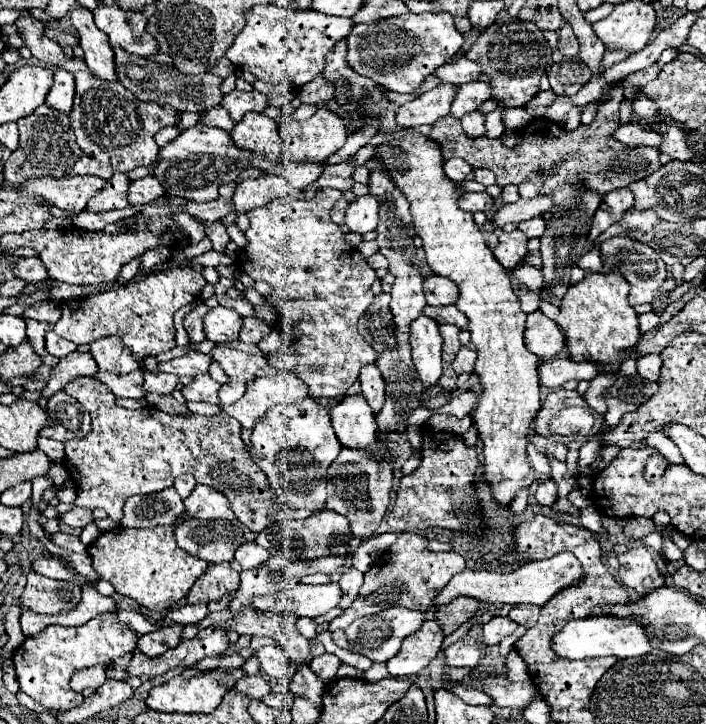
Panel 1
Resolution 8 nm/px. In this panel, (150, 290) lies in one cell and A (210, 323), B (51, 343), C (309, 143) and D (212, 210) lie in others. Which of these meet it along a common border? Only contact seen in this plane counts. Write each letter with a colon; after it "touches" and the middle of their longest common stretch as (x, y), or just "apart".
A: apart
B: touches (64, 338)
C: apart
D: apart

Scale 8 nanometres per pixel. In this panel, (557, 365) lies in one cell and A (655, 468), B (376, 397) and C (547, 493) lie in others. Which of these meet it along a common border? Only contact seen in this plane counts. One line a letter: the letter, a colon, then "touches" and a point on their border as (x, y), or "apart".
A: apart
B: apart
C: apart

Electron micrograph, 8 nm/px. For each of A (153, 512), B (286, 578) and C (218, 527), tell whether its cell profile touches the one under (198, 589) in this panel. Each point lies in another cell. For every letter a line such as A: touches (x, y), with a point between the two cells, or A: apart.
A: apart
B: touches (239, 582)
C: touches (219, 563)

